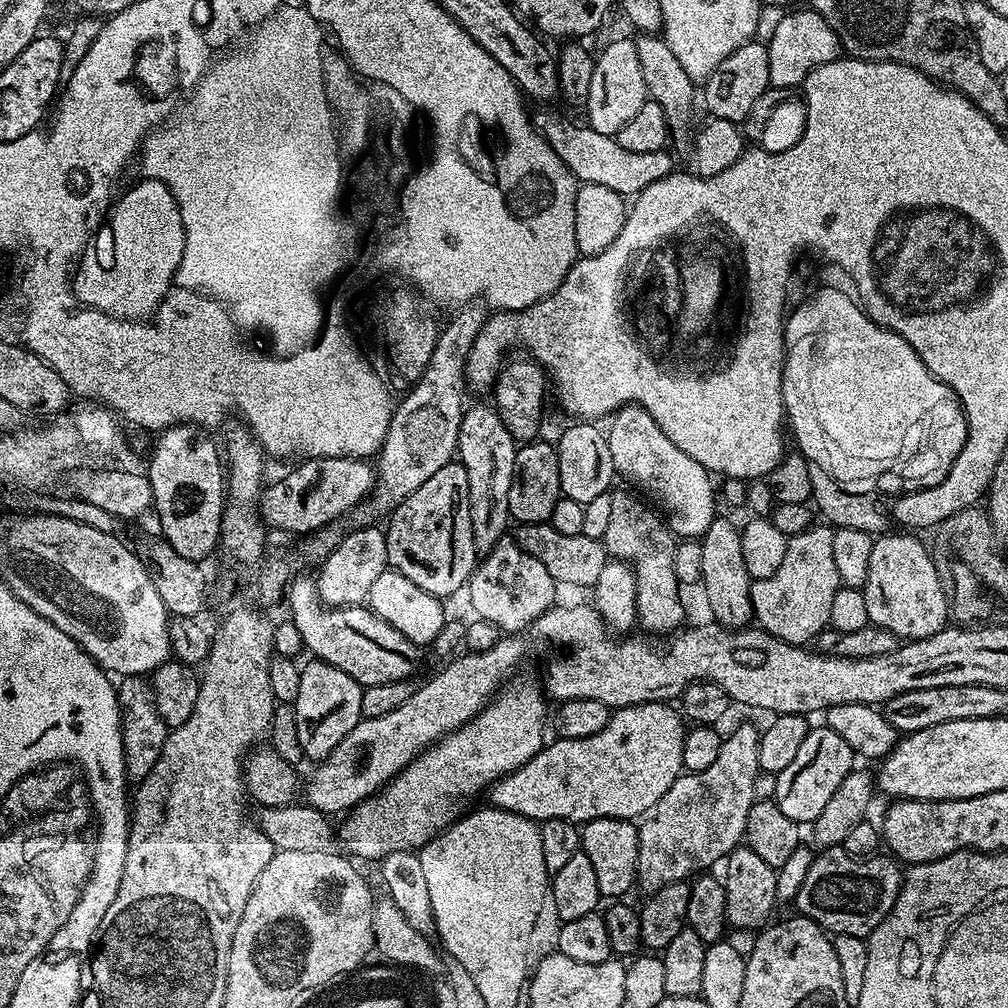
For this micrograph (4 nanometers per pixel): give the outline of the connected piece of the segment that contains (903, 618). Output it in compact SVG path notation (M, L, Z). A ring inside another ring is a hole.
M904 530L877 535L870 550L870 574L862 589L869 625L890 630L904 642L938 634L950 620L945 581L940 581L940 572L927 546L916 536L919 535Z

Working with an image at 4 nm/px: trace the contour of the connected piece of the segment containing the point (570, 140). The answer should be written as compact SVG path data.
M552 110L535 113L537 133L542 137L543 143L552 148L554 154L558 154L560 161L572 171L580 184L610 186L610 190L614 190L619 196L635 198L642 190L646 190L646 186L666 178L674 170L671 151L634 154L634 150L625 150L615 136L598 134L598 130L587 126L579 128L574 121L548 111Z

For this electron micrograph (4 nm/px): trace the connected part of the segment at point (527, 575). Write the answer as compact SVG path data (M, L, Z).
M512 538L502 539L492 547L492 551L477 563L466 585L468 600L476 611L473 613L479 619L493 624L504 634L520 634L523 633L523 628L528 628L531 624L533 627L540 617L557 603L556 591L558 591L557 582L554 578L550 578L546 566L542 566L542 562L538 562L536 558L522 551Z

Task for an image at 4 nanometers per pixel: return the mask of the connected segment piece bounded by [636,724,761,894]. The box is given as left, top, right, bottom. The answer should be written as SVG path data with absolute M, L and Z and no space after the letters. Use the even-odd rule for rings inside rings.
M744 724L741 728L733 730L729 736L723 737L724 745L718 754L718 759L714 761L707 770L701 772L689 772L682 774L674 782L674 786L670 786L670 790L666 790L666 794L662 794L662 798L655 806L652 807L650 815L639 825L640 837L638 838L638 866L636 867L636 874L638 877L639 887L645 888L645 893L651 894L657 892L662 886L667 884L679 884L687 881L689 878L695 877L697 874L703 873L711 864L716 864L723 861L728 855L737 848L737 846L744 840L744 831L746 830L746 818L750 814L750 806L755 804L757 799L754 794L754 778L760 773L760 763L758 762L758 742L760 741L761 729L755 728L752 724Z

